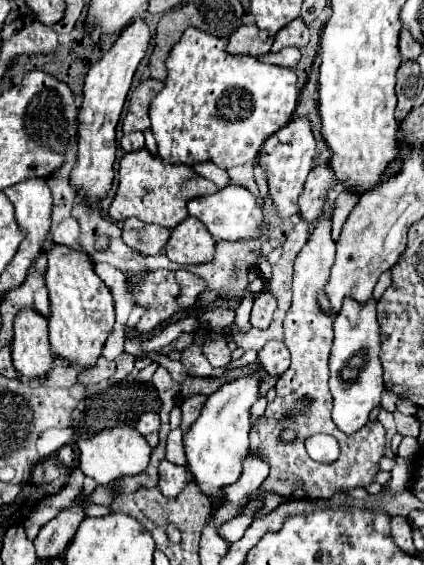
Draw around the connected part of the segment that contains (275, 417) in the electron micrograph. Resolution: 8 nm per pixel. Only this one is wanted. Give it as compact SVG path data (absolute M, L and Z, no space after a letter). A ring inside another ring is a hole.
M332 220L316 222L306 246L300 250L294 264L294 298L292 306L284 318L284 344L290 350L292 364L284 376L276 382L276 400L268 404L266 412L252 424L250 446L260 448L262 458L270 464L270 476L264 480L262 490L280 494L286 500L312 500L312 498L330 498L344 488L366 486L372 482L378 472L378 462L384 456L384 436L386 430L380 422L368 422L362 430L348 436L336 428L330 418L332 396L328 392L328 356L332 346L332 318L320 312L316 300L318 292L324 292L324 286L330 278L330 268L334 264L336 244L330 236ZM292 428L298 432L298 438L290 444L280 442L280 432ZM316 432L330 434L340 444L340 456L332 464L314 462L306 448L304 440Z

